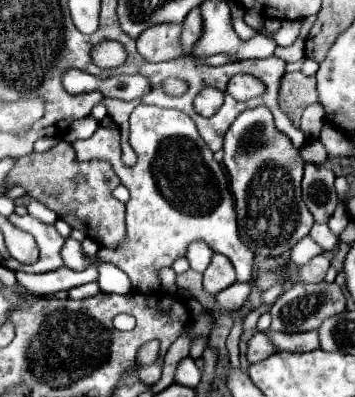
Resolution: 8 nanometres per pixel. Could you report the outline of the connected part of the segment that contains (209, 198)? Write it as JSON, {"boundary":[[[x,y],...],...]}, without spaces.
{"boundary":[[[138,105],[132,111],[130,145],[138,155],[134,167],[124,167],[120,155],[114,157],[112,151],[106,151],[106,137],[108,131],[98,127],[90,139],[74,143],[78,161],[108,161],[120,183],[130,191],[130,201],[126,203],[126,237],[116,249],[101,247],[97,255],[100,261],[118,265],[130,277],[134,291],[154,293],[160,283],[158,271],[172,267],[178,257],[184,257],[190,243],[204,241],[214,253],[222,253],[232,261],[238,281],[252,281],[254,253],[238,239],[234,199],[226,173],[216,161],[212,167],[212,151],[186,113],[154,105]]]}

